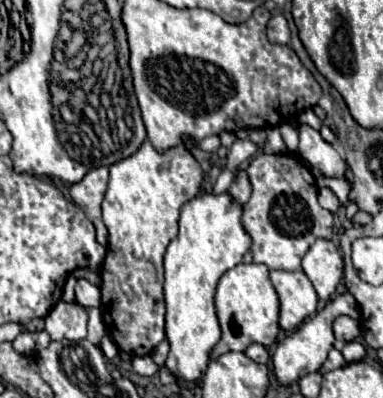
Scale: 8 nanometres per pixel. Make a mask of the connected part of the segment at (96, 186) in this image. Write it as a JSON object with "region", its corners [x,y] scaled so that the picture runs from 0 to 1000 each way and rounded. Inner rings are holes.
{"region":[[[253,420],[253,425],[238,425],[206,460],[191,460],[180,475],[191,505],[217,525],[217,535],[248,565],[253,606],[264,616],[279,616],[279,570],[264,550],[264,505],[279,475],[279,450],[285,450],[285,425]]]}

